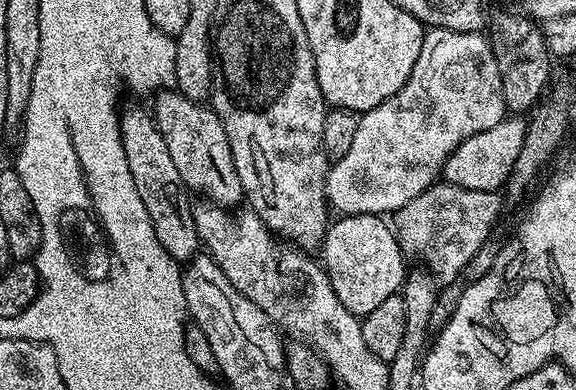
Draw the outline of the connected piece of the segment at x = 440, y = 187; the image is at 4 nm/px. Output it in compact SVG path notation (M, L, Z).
M436 182L430 184L421 194L417 194L417 198L413 198L413 202L409 202L400 212L394 213L393 227L395 229L395 237L399 239L399 245L403 251L404 257L410 258L412 261L423 260L422 267L435 277L440 285L453 282L453 278L465 266L465 262L469 262L469 258L473 258L473 254L477 254L477 250L481 250L481 246L489 239L492 239L495 223L499 220L499 200L501 204L501 196L499 192L470 192L461 186L453 186L446 182Z

